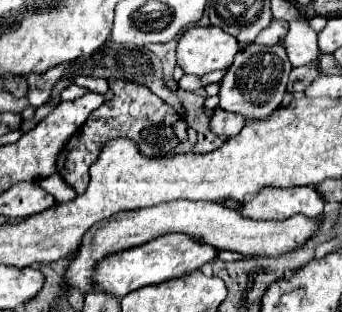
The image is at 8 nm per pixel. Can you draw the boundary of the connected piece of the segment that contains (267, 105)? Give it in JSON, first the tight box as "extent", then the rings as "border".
{"extent":[219,45,291,119],"border":[[[247,45],[235,55],[233,65],[227,69],[221,89],[219,107],[229,113],[239,113],[245,119],[267,119],[275,109],[281,107],[281,99],[287,91],[287,77],[291,73],[291,63],[287,59],[285,47],[281,45]]]}

